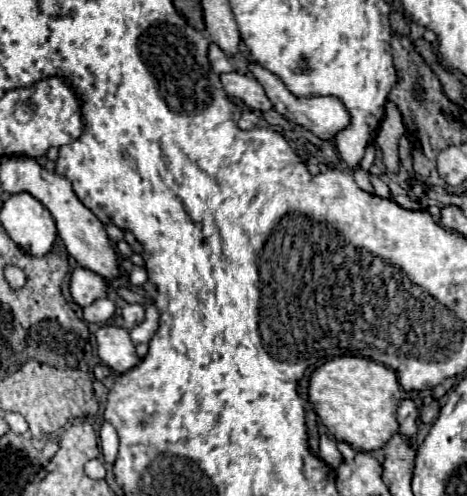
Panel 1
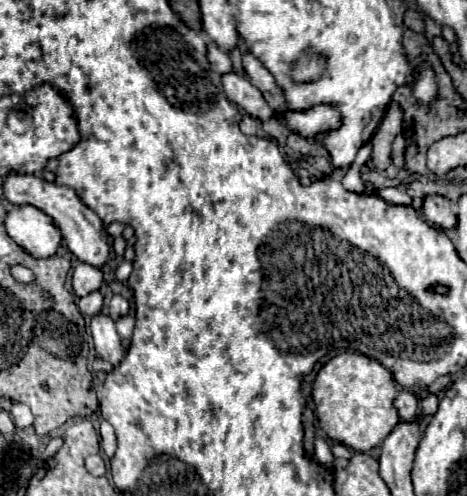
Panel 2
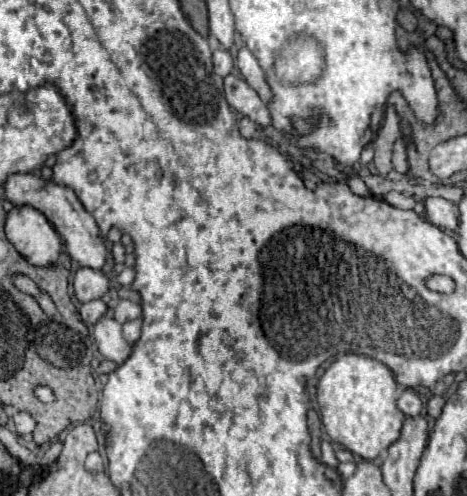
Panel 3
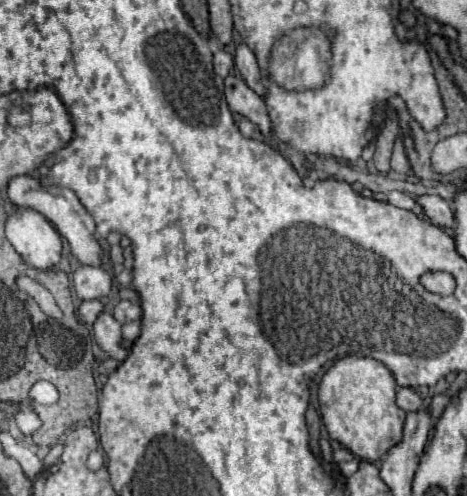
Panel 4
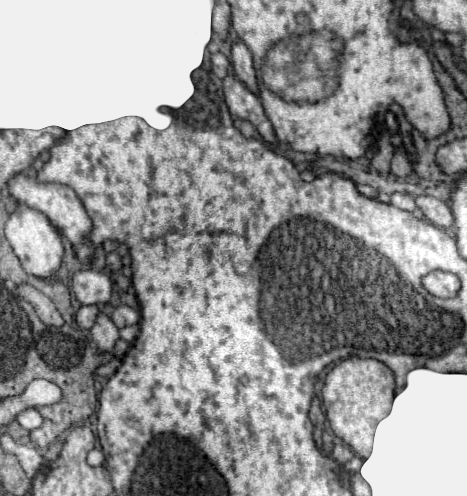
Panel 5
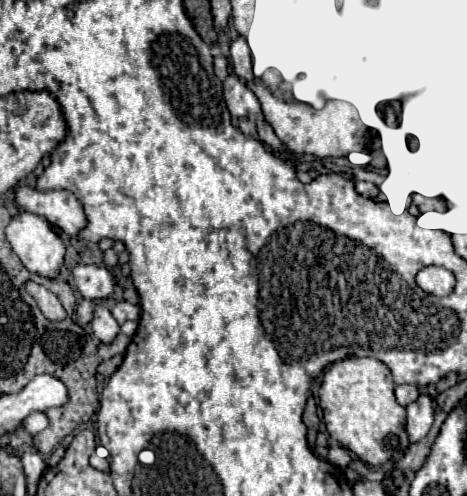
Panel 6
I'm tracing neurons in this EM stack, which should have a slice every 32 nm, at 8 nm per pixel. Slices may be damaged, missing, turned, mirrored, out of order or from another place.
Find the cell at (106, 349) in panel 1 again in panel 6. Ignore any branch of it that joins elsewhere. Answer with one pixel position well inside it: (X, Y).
(106, 328)

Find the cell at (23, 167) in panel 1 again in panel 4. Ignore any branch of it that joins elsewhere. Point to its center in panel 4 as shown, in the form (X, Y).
(61, 207)

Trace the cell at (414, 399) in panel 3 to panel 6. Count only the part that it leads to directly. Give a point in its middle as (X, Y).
(405, 394)

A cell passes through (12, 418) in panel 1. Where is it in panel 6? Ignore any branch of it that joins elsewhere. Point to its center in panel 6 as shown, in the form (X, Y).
(35, 424)

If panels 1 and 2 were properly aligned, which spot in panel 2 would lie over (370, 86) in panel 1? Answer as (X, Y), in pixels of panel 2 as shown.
(375, 86)

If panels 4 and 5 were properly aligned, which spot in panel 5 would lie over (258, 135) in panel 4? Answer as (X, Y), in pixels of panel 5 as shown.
(258, 136)

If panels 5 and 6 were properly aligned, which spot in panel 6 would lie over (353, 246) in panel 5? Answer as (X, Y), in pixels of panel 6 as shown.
(351, 247)

